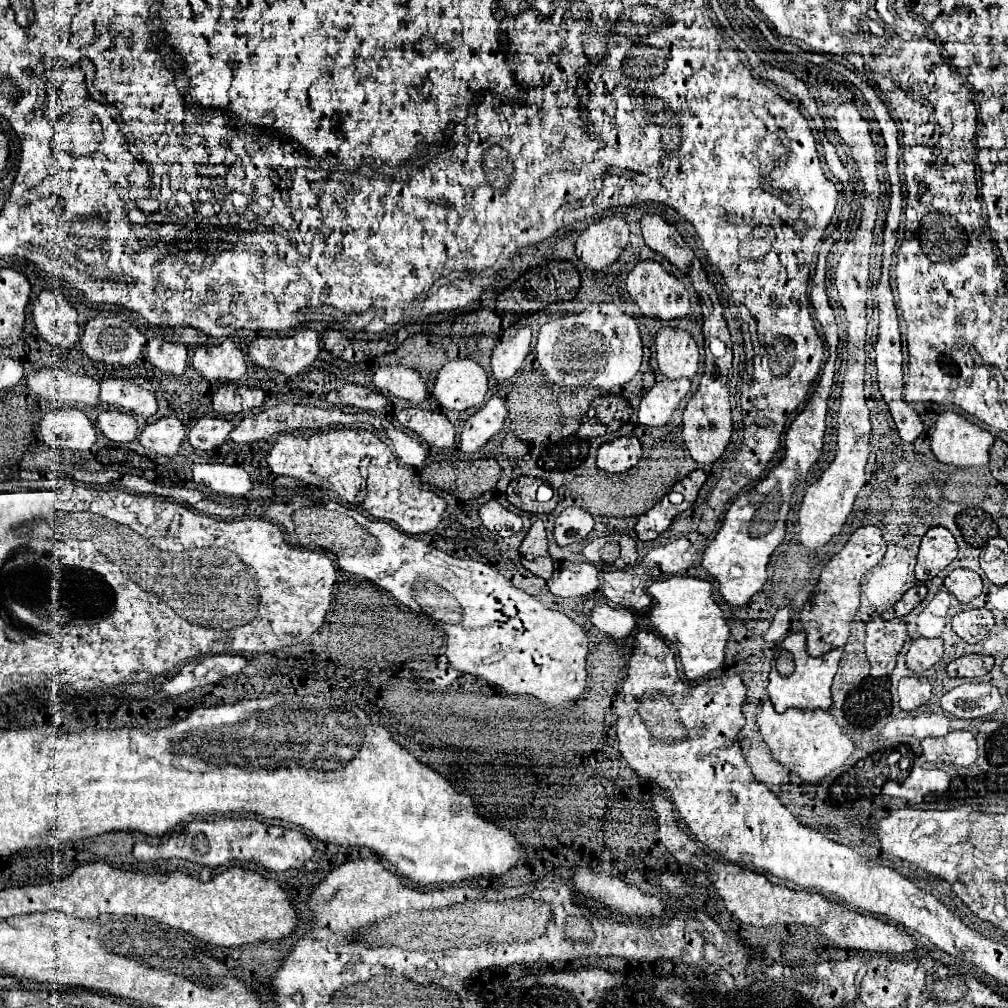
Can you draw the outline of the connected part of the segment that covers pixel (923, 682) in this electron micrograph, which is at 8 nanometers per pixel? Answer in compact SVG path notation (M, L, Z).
M911 676L899 680L899 698L903 710L915 710L931 698L931 684L927 678Z

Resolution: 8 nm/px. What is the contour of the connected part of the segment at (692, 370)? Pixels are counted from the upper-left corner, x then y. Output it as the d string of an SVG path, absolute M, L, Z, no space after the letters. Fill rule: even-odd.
M661 328L655 336L659 370L665 378L693 378L699 368L699 350L693 336L685 330Z

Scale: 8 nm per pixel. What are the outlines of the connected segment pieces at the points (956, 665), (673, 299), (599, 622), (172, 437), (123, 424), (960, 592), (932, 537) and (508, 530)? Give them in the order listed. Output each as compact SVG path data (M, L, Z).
M971 654L953 660L947 666L947 674L951 678L977 678L987 674L993 668L993 658L985 654Z
M645 260L643 264L637 264L629 274L627 274L627 292L633 302L639 304L641 314L647 318L657 318L657 320L679 320L689 314L689 294L685 286L667 270L663 270L661 264Z
M597 606L591 614L591 624L601 632L609 634L611 638L627 638L631 630L637 626L637 616L625 608L611 608L611 606Z
M167 416L153 424L147 424L139 436L139 442L147 450L163 456L175 456L183 440L185 440L185 428L175 416Z
M119 410L101 412L97 426L113 442L131 442L139 434L139 424L135 422L135 418Z
M955 568L953 572L949 572L945 578L945 586L963 604L977 598L981 594L981 588L983 588L981 576L973 570L967 570L967 568Z
M935 526L927 530L927 534L921 540L915 578L919 582L931 580L943 568L947 568L955 558L957 558L957 542L953 534L943 526Z
M489 500L479 508L479 518L485 528L497 536L513 536L523 528L523 520L495 500Z

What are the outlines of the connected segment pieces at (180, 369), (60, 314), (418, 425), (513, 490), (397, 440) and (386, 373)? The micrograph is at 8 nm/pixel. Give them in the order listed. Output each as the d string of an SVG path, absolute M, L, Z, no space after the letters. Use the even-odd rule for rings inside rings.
M153 338L147 342L147 358L155 368L173 376L183 374L189 360L187 348L183 344L171 344L159 338Z
M43 290L33 302L31 318L37 332L49 344L59 348L73 348L77 344L79 340L77 312L59 292Z
M405 408L397 414L397 420L403 428L437 448L451 448L455 442L455 426L441 412Z
M517 476L517 478L509 484L505 496L507 496L507 500L509 500L515 508L519 508L519 510L533 512L533 514L551 514L551 512L555 510L559 498L557 498L557 494L555 494L549 502L537 502L537 500L535 500L535 492L537 492L537 488L539 488L541 484L543 484L541 478Z
M383 426L383 432L387 434L391 448L395 452L395 456L405 464L405 466L413 466L413 468L421 468L423 460L425 460L425 448L421 446L421 442L401 430L397 430L395 426Z
M403 366L379 368L373 374L373 384L377 386L377 390L389 392L397 398L405 398L413 404L421 404L427 400L425 380L415 370Z

